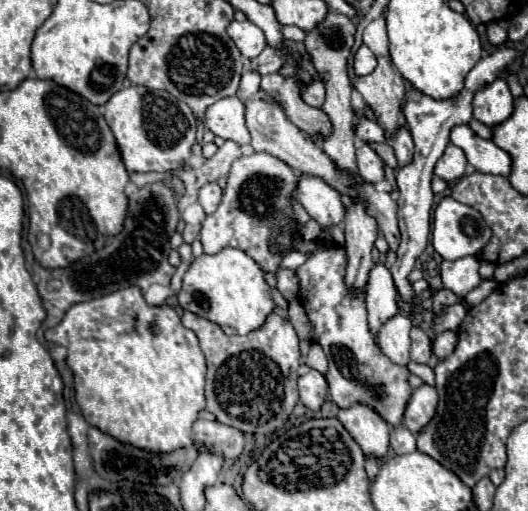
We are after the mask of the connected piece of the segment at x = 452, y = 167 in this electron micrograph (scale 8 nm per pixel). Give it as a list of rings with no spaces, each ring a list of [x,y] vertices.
[[[449,144],[447,150],[443,152],[443,156],[439,158],[437,166],[435,166],[435,174],[443,180],[457,180],[465,174],[465,168],[467,168],[467,158],[465,158],[465,152],[459,148],[459,146],[453,146]]]

